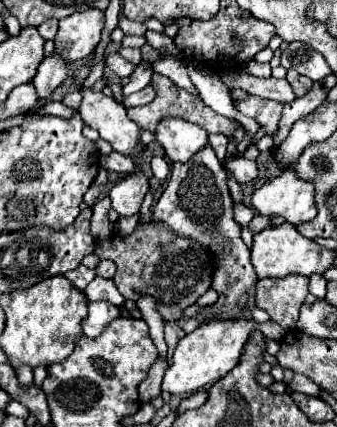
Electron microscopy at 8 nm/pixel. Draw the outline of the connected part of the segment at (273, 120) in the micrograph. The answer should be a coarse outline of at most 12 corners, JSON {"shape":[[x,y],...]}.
{"shape":[[249,95],[233,107],[275,135],[281,103]]}

